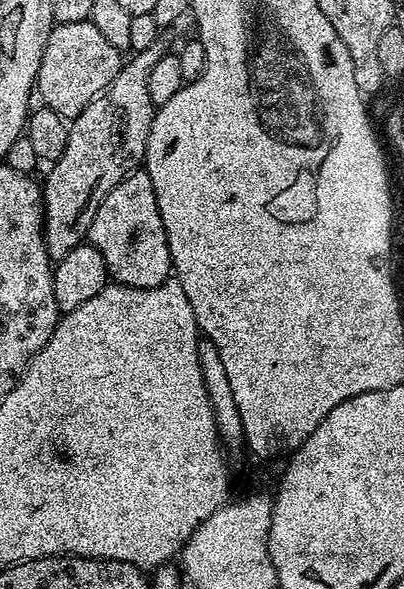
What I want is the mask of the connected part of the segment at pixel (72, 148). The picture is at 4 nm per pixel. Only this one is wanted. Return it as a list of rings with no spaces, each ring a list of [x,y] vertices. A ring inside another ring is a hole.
[[[160,42],[151,45],[151,49],[136,52],[133,60],[122,66],[105,94],[93,99],[69,123],[67,149],[48,168],[45,183],[43,179],[45,252],[50,260],[63,258],[83,242],[103,197],[142,166],[155,110],[151,93],[147,93],[147,77],[151,77],[151,68],[161,54]]]

